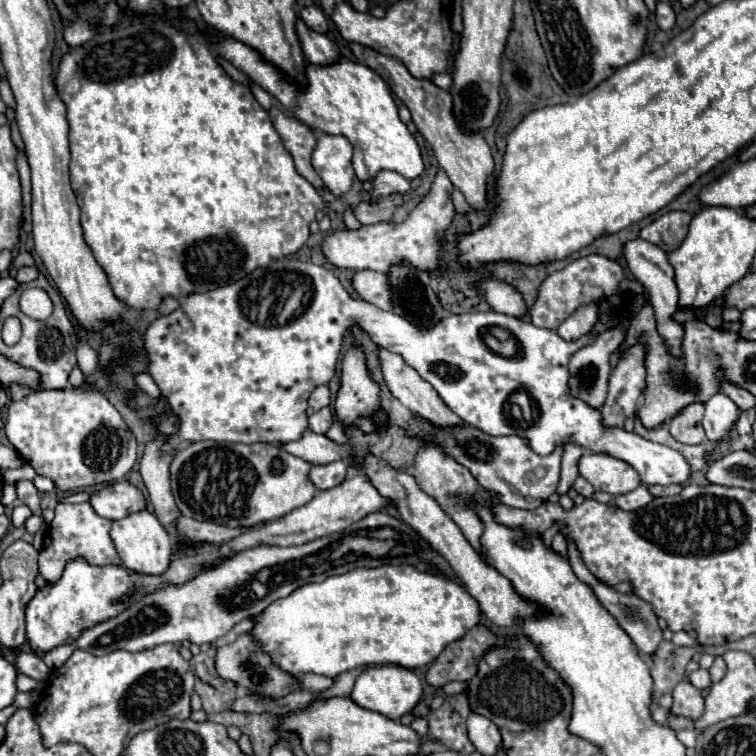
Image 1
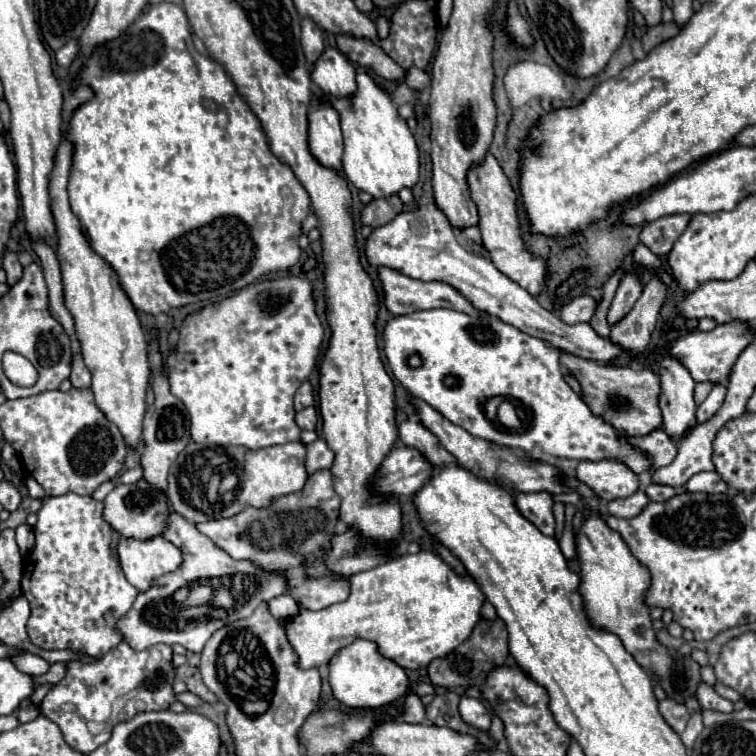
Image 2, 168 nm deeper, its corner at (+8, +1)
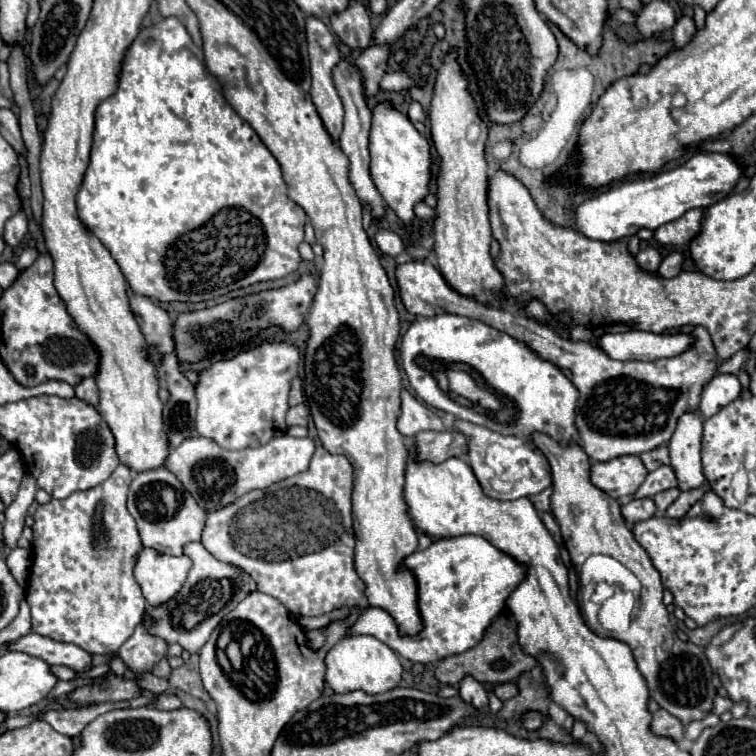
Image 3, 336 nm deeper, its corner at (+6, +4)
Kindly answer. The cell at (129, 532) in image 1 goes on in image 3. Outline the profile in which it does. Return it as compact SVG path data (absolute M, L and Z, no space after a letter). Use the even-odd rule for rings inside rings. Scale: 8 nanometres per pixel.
M143 548L135 560L135 580L143 590L149 606L157 606L173 598L191 568L191 560L183 556L167 556L151 548Z

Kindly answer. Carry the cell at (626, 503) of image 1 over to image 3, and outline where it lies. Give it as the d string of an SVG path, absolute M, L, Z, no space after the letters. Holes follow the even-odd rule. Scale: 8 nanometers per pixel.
M643 498L643 500L631 500L627 504L621 506L621 514L625 518L625 522L631 526L639 520L647 520L651 516L657 514L657 508L655 508L655 502L651 498Z

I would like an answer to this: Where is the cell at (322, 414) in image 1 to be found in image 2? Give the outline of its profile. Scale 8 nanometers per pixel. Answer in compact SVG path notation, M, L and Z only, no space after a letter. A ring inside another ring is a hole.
M305 407L295 415L295 423L299 429L315 429L317 425L317 411L315 407Z

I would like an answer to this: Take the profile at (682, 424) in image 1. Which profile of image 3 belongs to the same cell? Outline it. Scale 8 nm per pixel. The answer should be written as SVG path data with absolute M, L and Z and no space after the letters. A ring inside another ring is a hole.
M739 350L733 358L729 358L729 360L723 360L721 364L719 364L719 368L717 368L717 372L715 372L715 376L719 376L719 374L737 374L739 372L739 368L745 364L745 360L747 360L747 350Z

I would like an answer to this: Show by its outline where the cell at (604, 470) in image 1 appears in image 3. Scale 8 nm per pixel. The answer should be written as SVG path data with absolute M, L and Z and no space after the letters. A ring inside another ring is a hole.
M617 456L607 462L591 464L591 482L611 498L633 496L645 476L647 470L639 456Z

